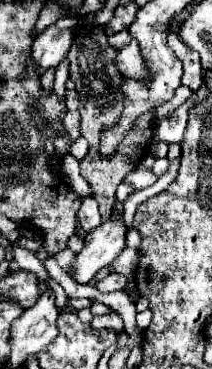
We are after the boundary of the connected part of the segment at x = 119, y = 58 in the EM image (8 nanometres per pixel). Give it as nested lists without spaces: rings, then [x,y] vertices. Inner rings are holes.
[[[136,39],[130,41],[128,47],[124,47],[122,51],[118,51],[116,55],[116,67],[122,75],[130,75],[134,79],[142,79],[146,75],[146,69],[144,69],[144,63],[142,63],[142,57],[140,57],[140,45]]]

